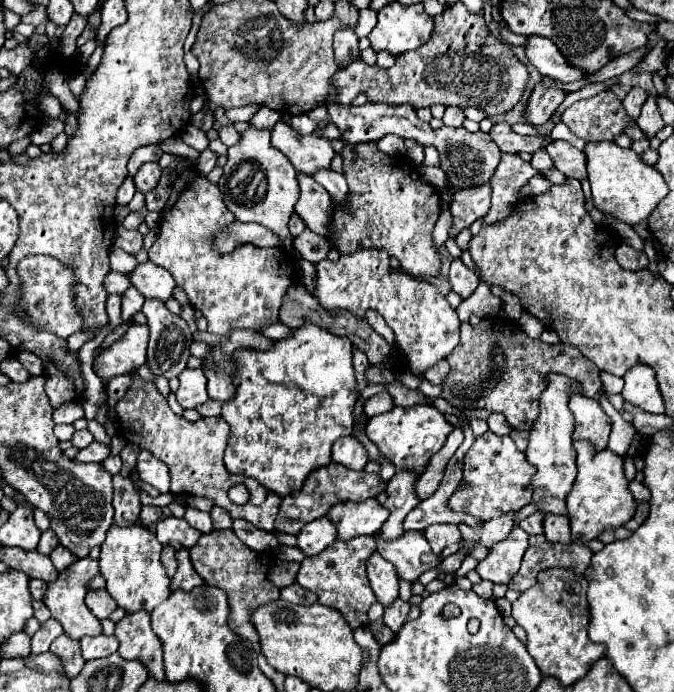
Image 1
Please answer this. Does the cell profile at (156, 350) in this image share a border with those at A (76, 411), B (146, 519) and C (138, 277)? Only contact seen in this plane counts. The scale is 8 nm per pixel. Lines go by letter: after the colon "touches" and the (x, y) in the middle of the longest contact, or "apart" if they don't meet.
A: apart
B: apart
C: touches (155, 298)

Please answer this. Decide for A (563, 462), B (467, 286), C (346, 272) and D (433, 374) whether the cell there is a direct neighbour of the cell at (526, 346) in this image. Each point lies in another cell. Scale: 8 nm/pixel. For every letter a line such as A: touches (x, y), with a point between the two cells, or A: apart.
A: touches (545, 387)
B: apart
C: touches (458, 342)
D: touches (448, 372)

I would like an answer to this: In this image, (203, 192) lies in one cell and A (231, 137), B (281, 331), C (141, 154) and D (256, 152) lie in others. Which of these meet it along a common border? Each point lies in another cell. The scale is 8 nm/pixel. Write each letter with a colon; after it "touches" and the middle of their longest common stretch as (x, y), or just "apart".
A: apart
B: touches (269, 325)
C: apart
D: touches (224, 202)

